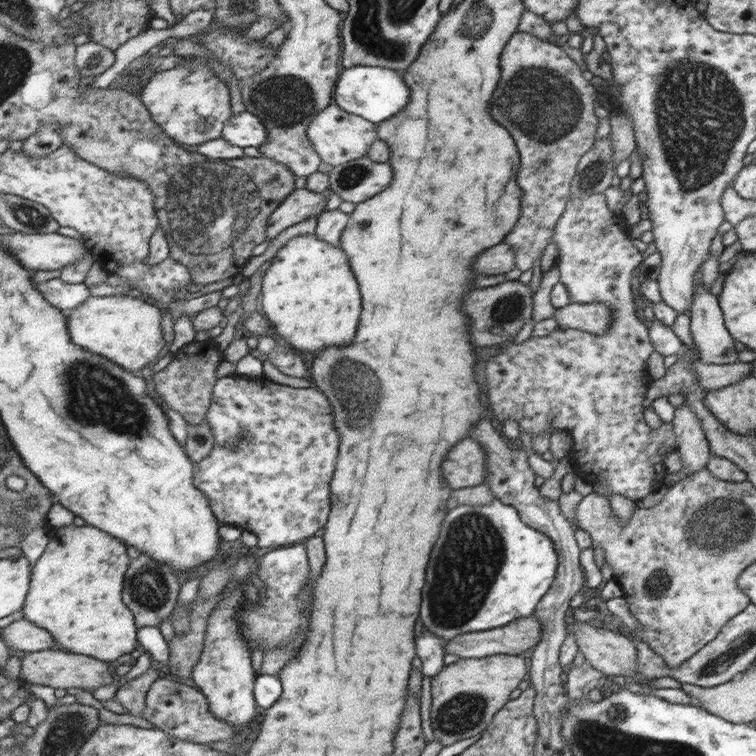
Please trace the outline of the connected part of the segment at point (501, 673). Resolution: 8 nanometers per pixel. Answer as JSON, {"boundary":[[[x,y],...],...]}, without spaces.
{"boundary":[[[491,655],[457,659],[430,678],[429,720],[433,740],[449,746],[462,738],[477,736],[509,700],[509,694],[525,678],[525,660],[519,655]]]}

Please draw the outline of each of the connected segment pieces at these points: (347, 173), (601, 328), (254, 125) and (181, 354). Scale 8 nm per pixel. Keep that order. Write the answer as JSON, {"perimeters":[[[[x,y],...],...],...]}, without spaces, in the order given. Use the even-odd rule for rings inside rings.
{"perimeters":[[[[366,156],[335,166],[329,173],[332,191],[355,205],[385,191],[393,179],[388,161],[373,162]]],[[[570,302],[561,308],[555,308],[552,317],[559,327],[597,335],[604,334],[612,322],[612,312],[605,303]]],[[[247,110],[235,115],[226,124],[222,137],[237,146],[263,146],[269,138],[265,123],[255,114]]],[[[214,339],[185,344],[185,348],[173,353],[172,363],[154,375],[155,392],[169,408],[179,412],[187,424],[196,426],[209,421],[214,387],[220,379],[217,379],[217,368],[221,362],[226,362],[225,356],[216,348]]]]}

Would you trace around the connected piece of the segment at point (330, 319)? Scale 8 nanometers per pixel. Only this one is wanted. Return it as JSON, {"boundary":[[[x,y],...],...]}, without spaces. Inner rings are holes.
{"boundary":[[[315,234],[296,236],[275,253],[270,267],[262,276],[263,310],[285,342],[301,351],[317,353],[353,340],[359,322],[359,292],[347,259],[340,246],[327,244]]]}

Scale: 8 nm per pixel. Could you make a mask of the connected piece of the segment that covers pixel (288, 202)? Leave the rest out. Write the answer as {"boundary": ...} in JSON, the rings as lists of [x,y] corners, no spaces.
{"boundary":[[[306,188],[297,189],[273,212],[268,219],[268,229],[264,235],[271,242],[290,226],[319,216],[325,208],[327,208],[327,198],[323,193],[311,192]]]}

